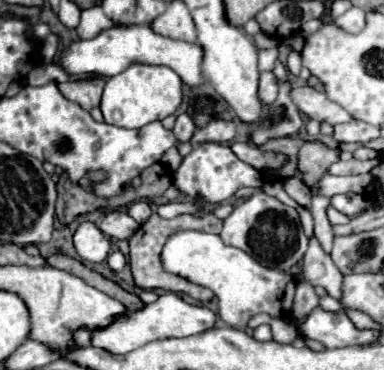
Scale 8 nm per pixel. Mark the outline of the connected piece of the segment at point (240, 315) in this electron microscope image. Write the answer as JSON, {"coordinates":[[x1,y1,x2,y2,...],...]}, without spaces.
{"coordinates":[[196,230,178,232,168,238,162,250,162,266,166,272,178,274,182,278,188,278,190,282,210,288,218,298,218,316,228,326,242,330,248,326,250,318,260,312,266,312,274,318,286,318,288,310,292,308,292,298,290,302,286,298,288,288,290,292,294,292,294,284,298,280,288,272,262,266,240,248,226,246,218,234]]}

